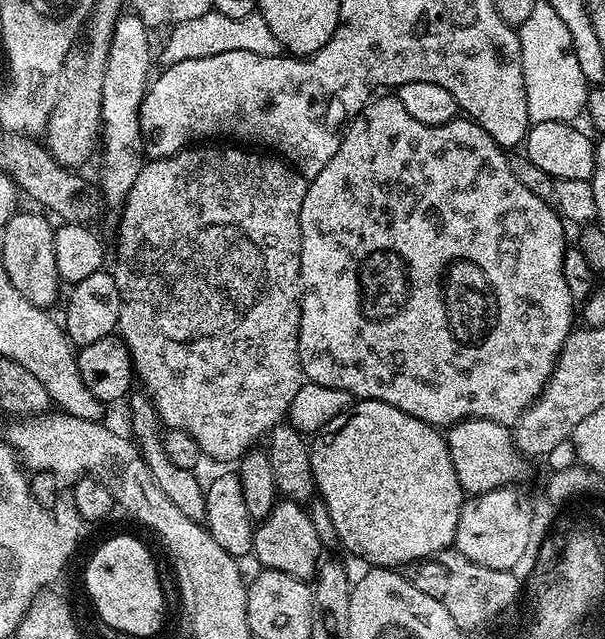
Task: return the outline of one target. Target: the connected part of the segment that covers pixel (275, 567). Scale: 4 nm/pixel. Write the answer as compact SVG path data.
M282 497L275 503L272 513L268 513L268 517L264 517L255 526L252 555L258 558L259 568L288 573L288 577L310 581L318 574L324 548L320 537L316 537L316 529L312 526L305 506Z

